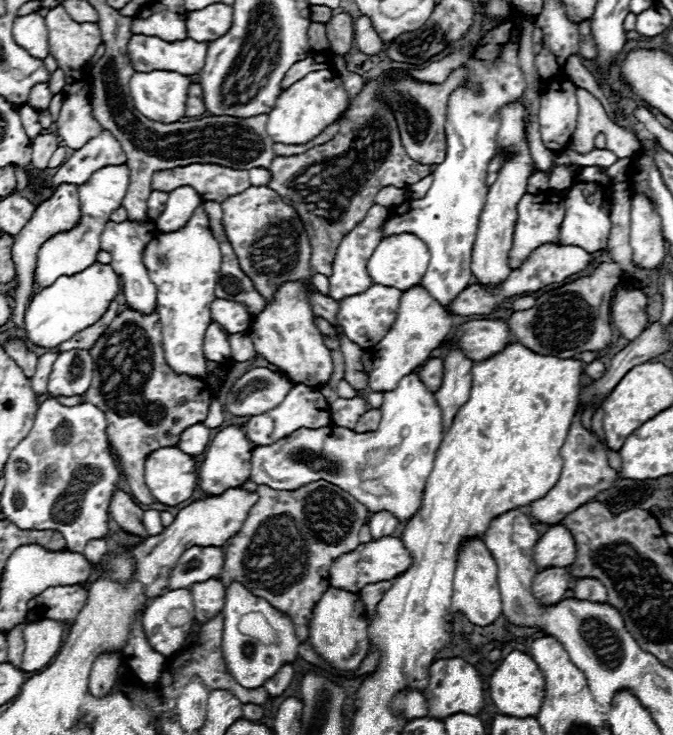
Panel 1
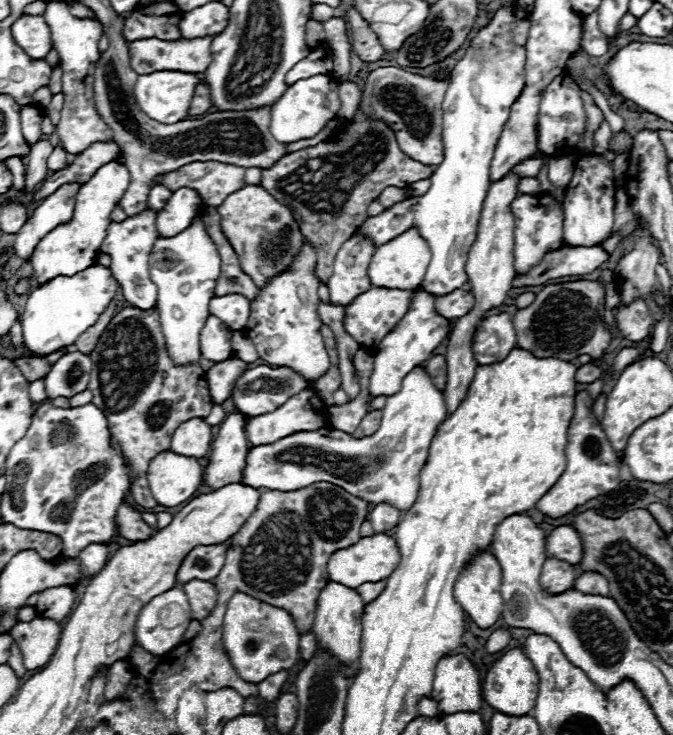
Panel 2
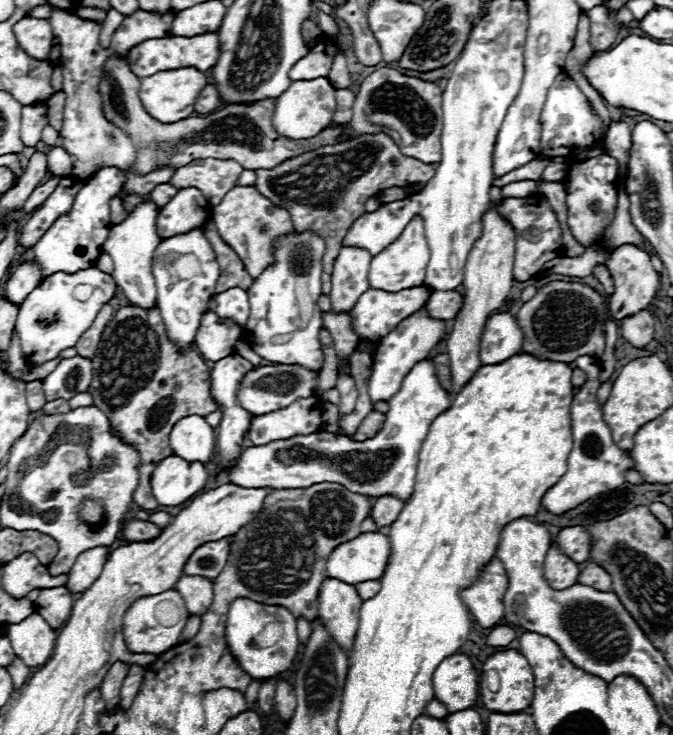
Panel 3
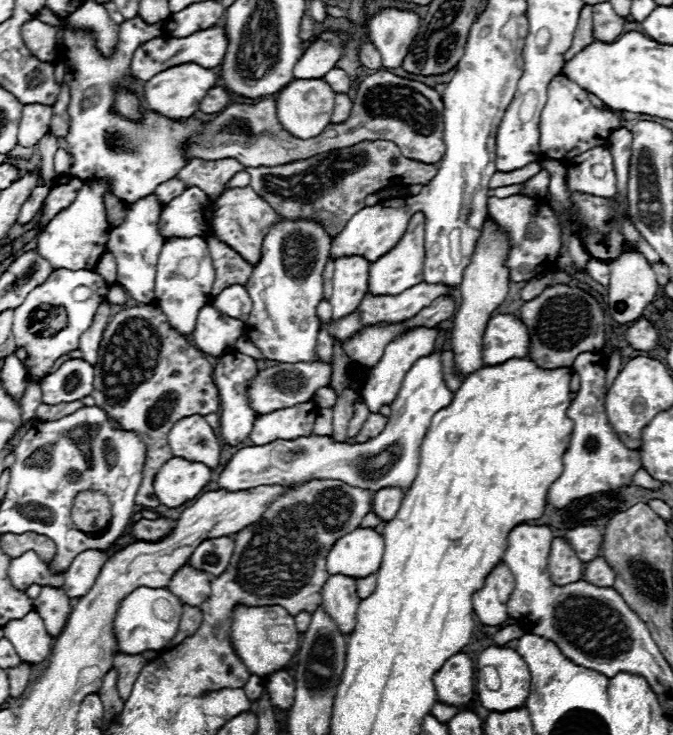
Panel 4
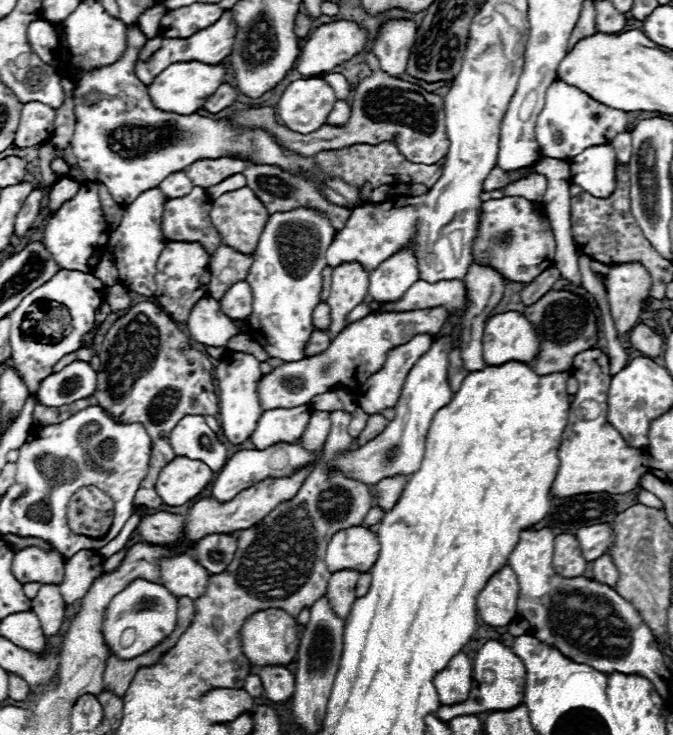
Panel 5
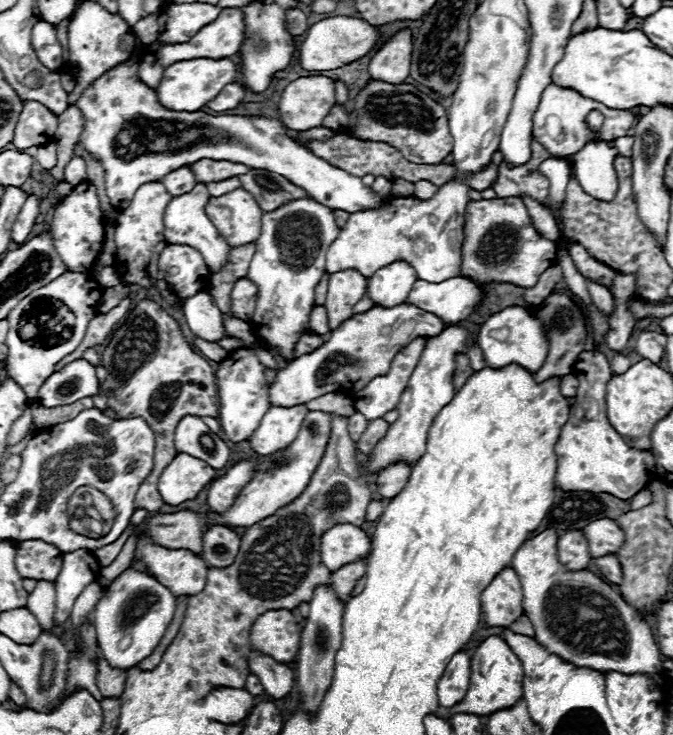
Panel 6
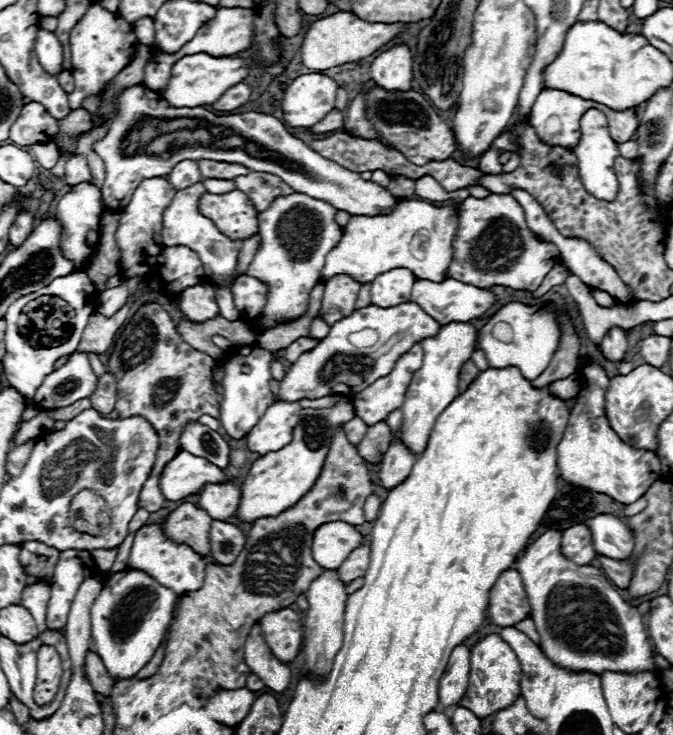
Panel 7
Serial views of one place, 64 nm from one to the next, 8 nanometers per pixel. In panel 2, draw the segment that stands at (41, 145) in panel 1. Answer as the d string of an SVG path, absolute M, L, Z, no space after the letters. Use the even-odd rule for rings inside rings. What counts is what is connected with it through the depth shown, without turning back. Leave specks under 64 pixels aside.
M46 138L46 140L38 140L28 156L28 164L26 164L26 190L32 192L44 178L48 172L48 156L52 154L54 144Z

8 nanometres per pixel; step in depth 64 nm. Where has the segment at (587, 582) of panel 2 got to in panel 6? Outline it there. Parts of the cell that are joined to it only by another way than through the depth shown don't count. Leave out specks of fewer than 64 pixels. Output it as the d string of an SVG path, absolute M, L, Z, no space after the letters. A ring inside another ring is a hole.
M608 554L608 556L600 556L596 560L592 560L592 566L596 562L596 572L598 576L602 576L606 582L610 584L620 584L622 582L622 568L616 560L616 556Z

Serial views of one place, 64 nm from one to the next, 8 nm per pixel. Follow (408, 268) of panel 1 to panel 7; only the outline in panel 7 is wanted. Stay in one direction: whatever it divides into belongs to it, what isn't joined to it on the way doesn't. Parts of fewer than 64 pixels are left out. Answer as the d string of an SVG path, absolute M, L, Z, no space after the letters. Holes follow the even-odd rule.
M394 268L376 276L370 282L372 304L380 308L390 308L390 306L408 302L414 282L416 282L416 276L408 268Z

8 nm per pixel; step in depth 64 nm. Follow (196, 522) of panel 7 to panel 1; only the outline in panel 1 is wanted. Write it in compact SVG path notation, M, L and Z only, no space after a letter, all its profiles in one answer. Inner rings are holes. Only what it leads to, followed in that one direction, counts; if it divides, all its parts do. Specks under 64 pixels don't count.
M122 488L114 490L112 500L110 500L110 516L116 520L116 524L130 532L130 534L138 534L142 538L146 538L146 530L142 524L142 508L134 502L134 498L124 492Z

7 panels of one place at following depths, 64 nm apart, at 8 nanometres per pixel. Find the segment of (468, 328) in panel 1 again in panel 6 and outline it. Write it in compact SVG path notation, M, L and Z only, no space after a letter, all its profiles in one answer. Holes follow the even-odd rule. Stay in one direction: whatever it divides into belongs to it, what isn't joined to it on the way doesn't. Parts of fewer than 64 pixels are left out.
M512 306L512 308L498 312L498 314L492 314L482 324L482 328L478 332L478 344L484 352L484 360L490 368L502 368L506 364L518 364L532 374L542 366L542 360L546 358L546 352L548 352L548 340L546 340L546 332L542 328L542 322L534 320L532 312L528 308L520 308L520 306ZM500 328L508 328L508 338L504 342L490 336L492 330L500 330Z

